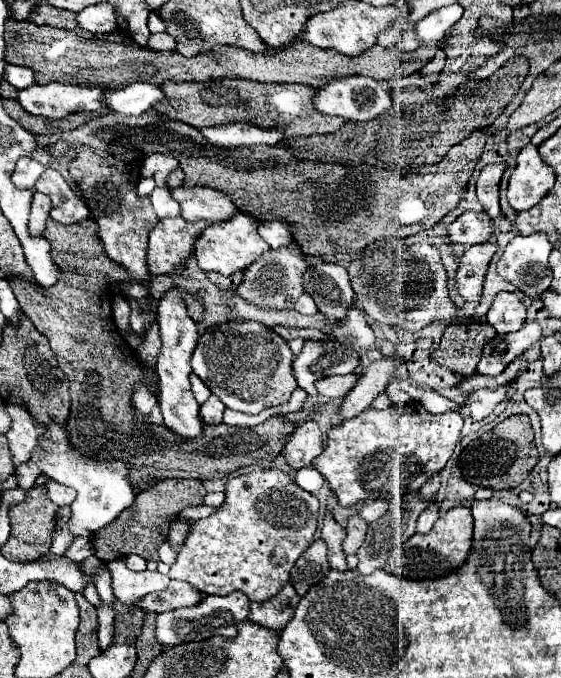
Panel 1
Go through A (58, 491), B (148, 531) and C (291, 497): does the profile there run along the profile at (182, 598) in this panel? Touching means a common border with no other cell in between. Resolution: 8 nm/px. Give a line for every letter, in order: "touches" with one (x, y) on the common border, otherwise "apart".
A: apart
B: apart
C: touches (189, 585)

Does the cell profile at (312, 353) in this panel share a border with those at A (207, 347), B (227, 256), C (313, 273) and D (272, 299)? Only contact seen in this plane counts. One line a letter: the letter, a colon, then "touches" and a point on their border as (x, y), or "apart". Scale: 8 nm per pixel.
A: touches (293, 372)
B: apart
C: touches (346, 311)
D: apart

